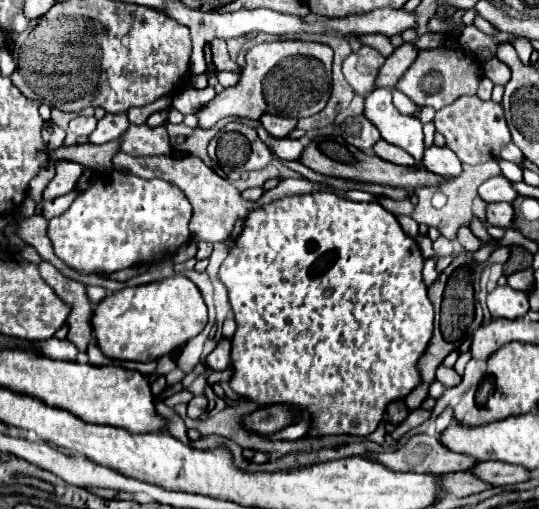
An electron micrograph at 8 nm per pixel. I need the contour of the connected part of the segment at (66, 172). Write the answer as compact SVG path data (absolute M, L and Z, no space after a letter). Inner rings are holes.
M56 162L56 176L54 176L54 180L48 184L48 188L44 190L40 206L42 206L44 202L56 198L56 196L62 196L62 194L72 192L74 186L76 186L76 182L78 182L78 178L82 176L84 170L86 170L86 168L84 168L82 164L78 164L78 162Z

